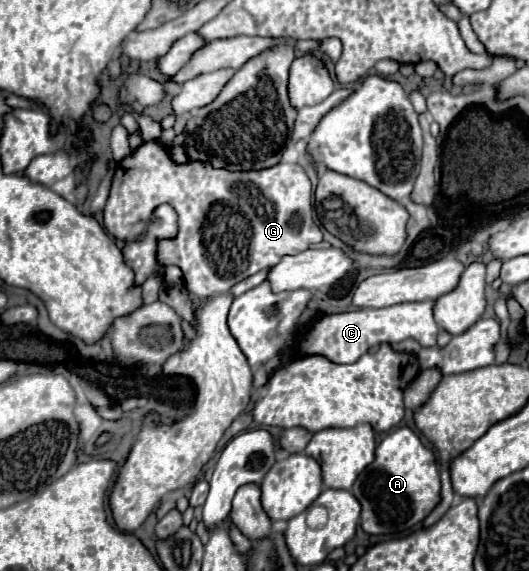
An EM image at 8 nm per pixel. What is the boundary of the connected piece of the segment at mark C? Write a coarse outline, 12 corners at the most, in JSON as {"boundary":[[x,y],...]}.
{"boundary":[[434,302],[320,316],[300,356],[354,364],[406,338],[436,346]]}

